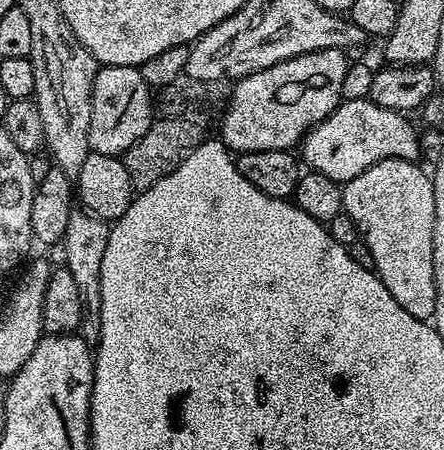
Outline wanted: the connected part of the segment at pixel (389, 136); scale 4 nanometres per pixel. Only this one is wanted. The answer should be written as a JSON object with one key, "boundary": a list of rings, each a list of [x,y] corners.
{"boundary":[[[347,99],[306,132],[300,144],[301,162],[309,170],[324,173],[324,177],[344,185],[385,159],[417,160],[419,132],[406,119],[409,118],[403,112],[384,109],[371,99]]]}

